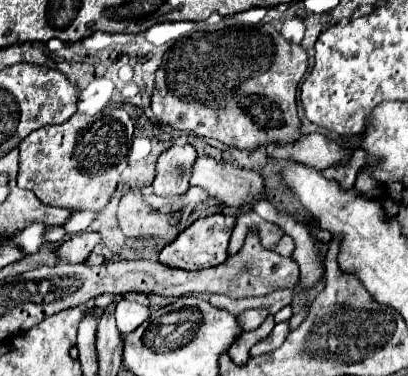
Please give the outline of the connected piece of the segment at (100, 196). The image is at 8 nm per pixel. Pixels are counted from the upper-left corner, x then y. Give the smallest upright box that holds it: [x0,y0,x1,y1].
[17,108,133,212]

